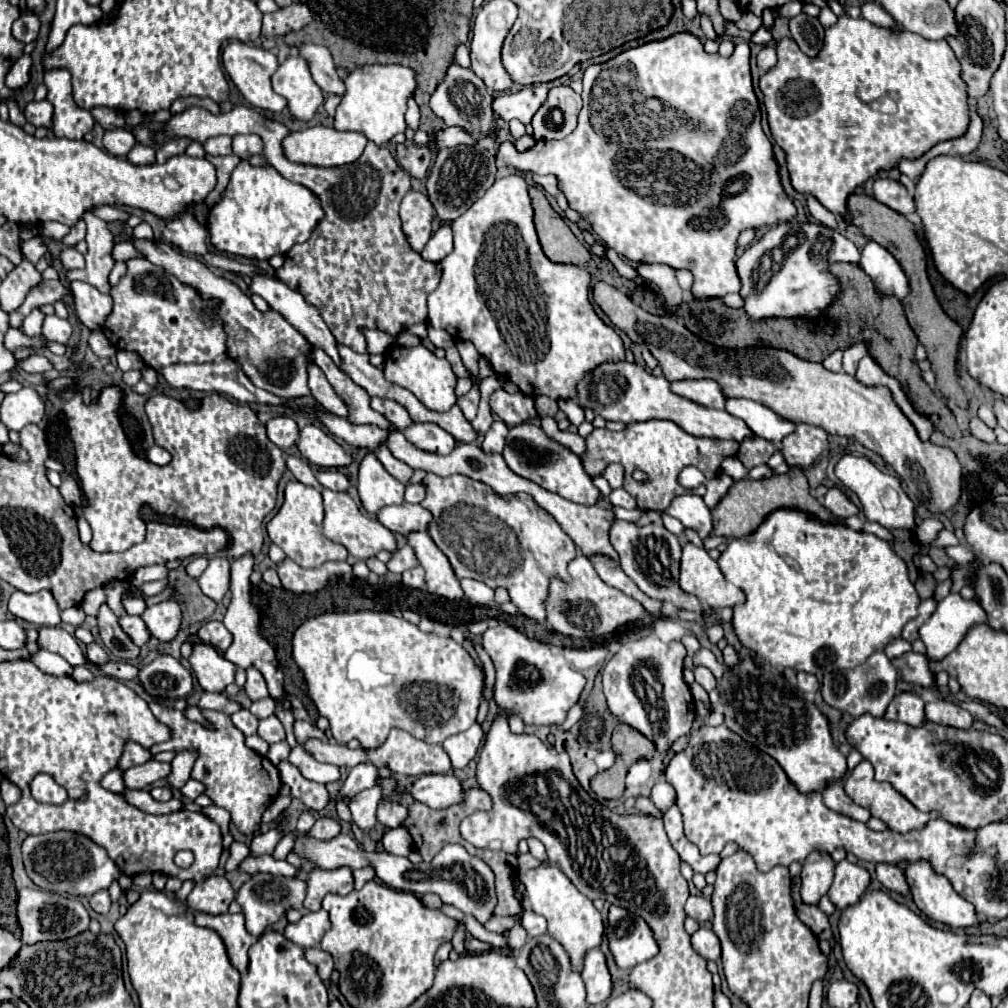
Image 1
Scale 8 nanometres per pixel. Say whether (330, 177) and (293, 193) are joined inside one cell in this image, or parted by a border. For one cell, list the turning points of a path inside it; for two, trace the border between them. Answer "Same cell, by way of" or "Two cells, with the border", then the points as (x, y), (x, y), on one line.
Two cells, with the border (268, 165), (274, 166), (285, 178), (302, 184), (319, 195), (326, 218), (319, 222), (317, 226)

